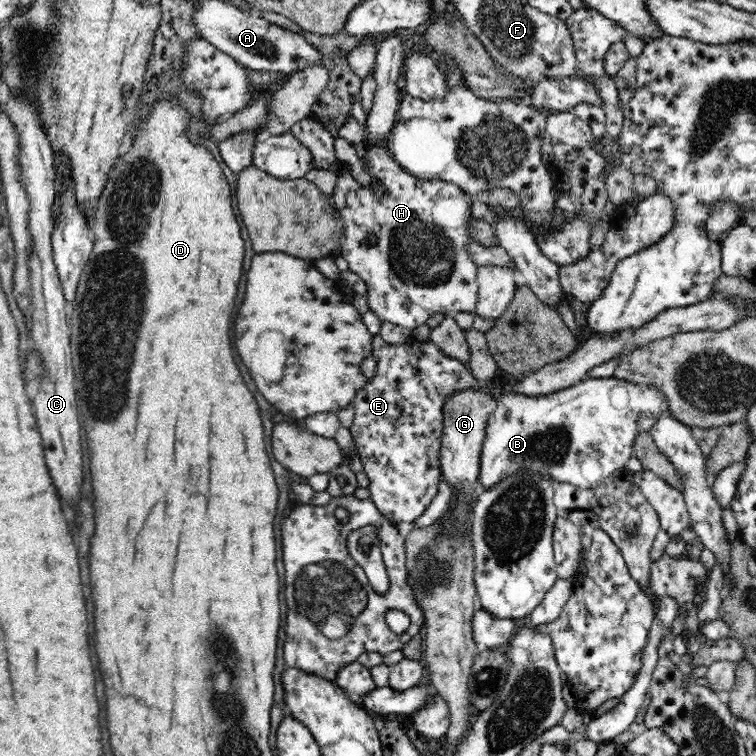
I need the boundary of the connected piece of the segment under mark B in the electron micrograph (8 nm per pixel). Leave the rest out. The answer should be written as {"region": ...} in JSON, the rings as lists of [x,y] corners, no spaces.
{"region":[[[584,378],[574,386],[552,394],[530,396],[519,392],[506,393],[488,417],[485,438],[480,452],[480,470],[477,476],[478,497],[494,488],[511,474],[532,472],[545,480],[568,483],[580,489],[595,489],[612,472],[623,468],[634,457],[632,444],[640,430],[649,431],[663,415],[671,414],[665,394],[652,385],[634,385],[624,379]]]}

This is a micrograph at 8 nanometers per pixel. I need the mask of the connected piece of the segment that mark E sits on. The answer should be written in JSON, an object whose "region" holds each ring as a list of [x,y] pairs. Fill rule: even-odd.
{"region":[[[374,335],[374,341],[372,342],[372,354],[371,356],[376,361],[376,374],[372,378],[367,379],[367,384],[359,390],[356,394],[356,398],[352,400],[351,405],[354,408],[355,415],[353,423],[350,425],[350,432],[353,436],[354,444],[357,448],[357,454],[363,464],[363,471],[369,478],[369,485],[367,489],[370,491],[370,499],[378,507],[380,514],[383,514],[386,518],[392,520],[395,524],[399,522],[411,522],[414,524],[415,520],[426,512],[426,509],[430,506],[432,499],[438,494],[438,490],[445,486],[444,478],[440,466],[440,448],[442,442],[442,430],[444,430],[444,416],[443,409],[445,401],[451,396],[452,392],[458,392],[458,390],[475,390],[476,392],[484,392],[485,382],[477,379],[472,372],[466,368],[464,363],[460,361],[452,360],[452,357],[446,357],[431,340],[420,342],[414,341],[406,342],[406,344],[387,344],[379,335]]]}

